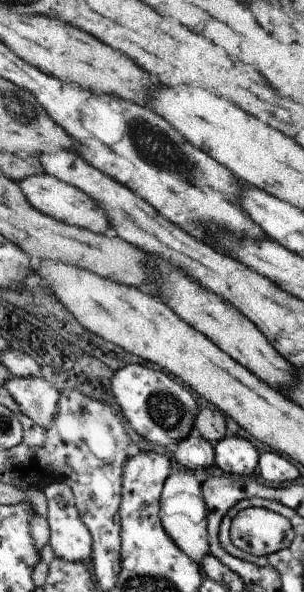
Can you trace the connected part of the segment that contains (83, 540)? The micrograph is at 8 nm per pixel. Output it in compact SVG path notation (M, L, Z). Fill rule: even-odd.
M53 481L43 489L47 496L48 525L50 528L50 545L55 553L55 557L67 561L67 563L75 563L82 561L83 565L91 564L92 560L92 534L89 533L86 525L81 520L79 512L74 505L74 494L69 489L67 483L61 481Z

